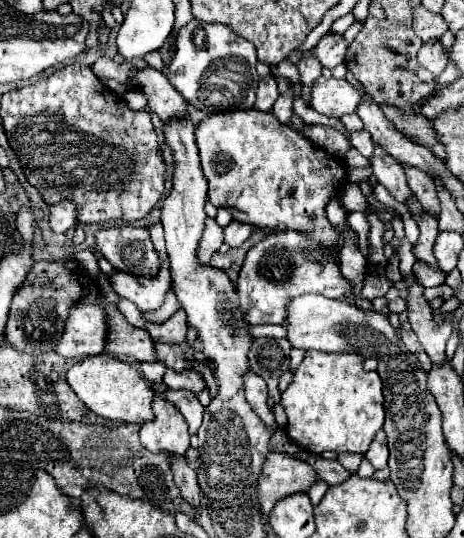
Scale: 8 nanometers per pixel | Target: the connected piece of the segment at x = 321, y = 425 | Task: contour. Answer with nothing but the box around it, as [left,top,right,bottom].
[282,350,384,454]

